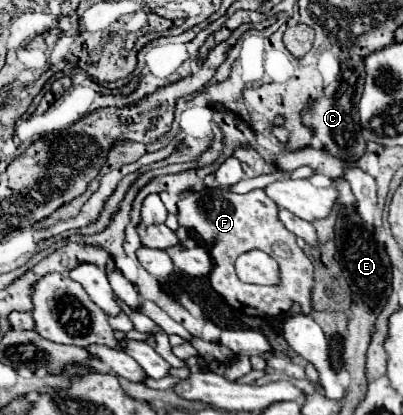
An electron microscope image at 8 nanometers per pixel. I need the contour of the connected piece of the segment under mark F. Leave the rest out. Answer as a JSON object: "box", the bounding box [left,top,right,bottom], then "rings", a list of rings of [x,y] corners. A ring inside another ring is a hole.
{"box":[179,187,315,317],"rings":[[[199,187],[193,189],[193,195],[185,195],[179,199],[179,225],[193,229],[205,243],[207,249],[217,263],[215,269],[209,275],[211,287],[237,311],[243,311],[253,317],[277,317],[297,303],[301,307],[301,313],[309,315],[311,305],[311,293],[315,287],[313,279],[313,263],[303,253],[303,249],[297,245],[297,237],[285,229],[285,225],[279,219],[279,207],[265,195],[263,189],[255,189],[247,195],[227,193],[219,189],[207,189]],[[261,249],[267,251],[281,267],[279,283],[277,285],[251,285],[241,283],[241,279],[235,273],[235,261],[241,253]]]}

